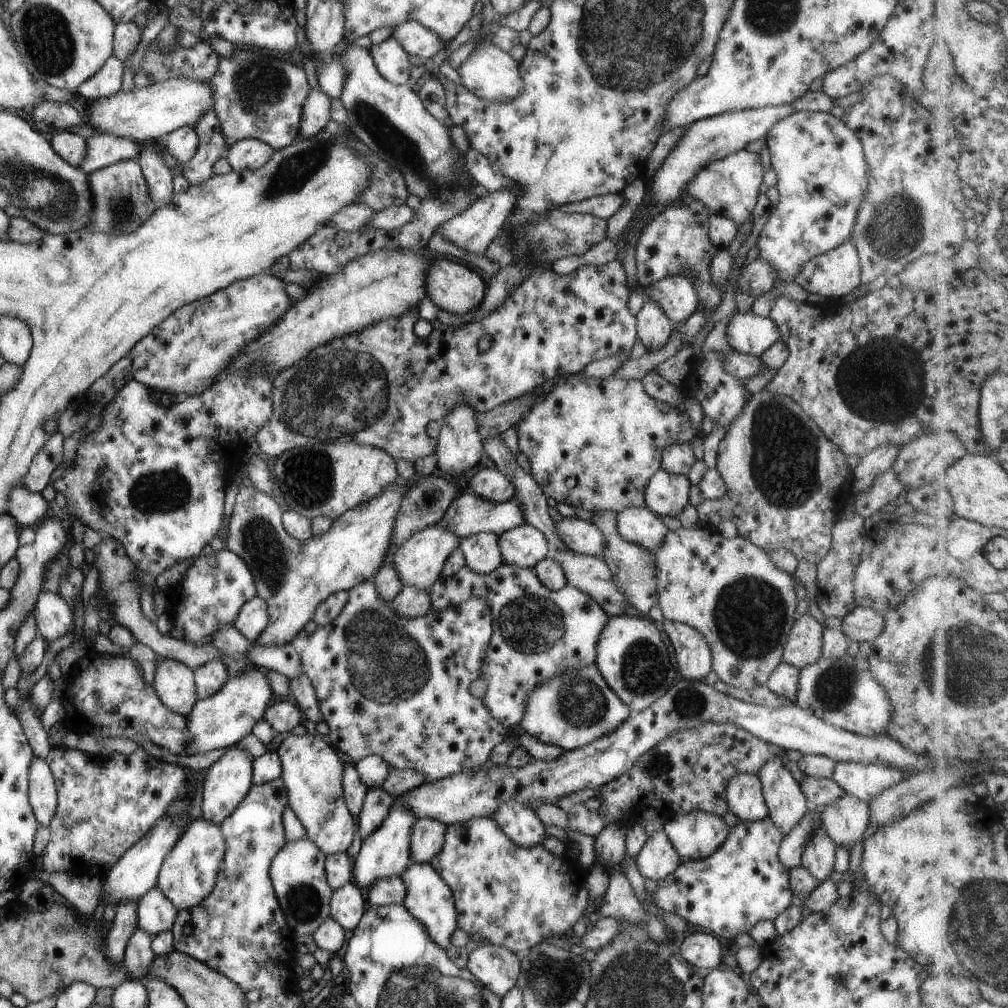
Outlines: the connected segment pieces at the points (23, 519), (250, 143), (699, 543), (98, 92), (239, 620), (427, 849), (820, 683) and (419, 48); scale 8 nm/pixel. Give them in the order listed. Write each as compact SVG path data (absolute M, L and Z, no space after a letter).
M23 479L10 494L7 513L21 526L35 528L44 518L49 503L41 493L27 490Z
M244 138L226 149L223 156L233 170L255 170L271 158L273 151L260 140Z
M707 525L695 526L695 528L684 528L679 526L675 530L671 530L663 536L663 544L652 552L653 562L655 562L655 578L656 578L656 591L658 596L657 604L662 610L662 616L669 622L681 623L690 626L692 629L697 630L703 638L707 641L711 652L711 670L715 672L718 679L723 681L726 685L733 688L741 688L741 690L751 690L755 686L765 684L769 678L769 674L775 670L775 667L782 661L782 650L787 640L789 631L797 618L795 606L797 606L797 596L795 596L795 588L793 588L793 580L790 574L779 570L771 559L769 553L765 550L753 546L746 538L741 538L737 535L734 538L723 538L719 531L712 529Z
M113 55L109 56L103 66L75 88L75 94L85 100L107 98L120 90L124 64Z
M255 595L238 610L233 626L252 644L267 624L267 618L265 601Z
M433 818L415 819L409 834L410 862L428 862L443 846L445 824Z
M847 653L835 659L819 657L798 672L794 702L799 708L810 711L825 724L859 736L881 736L886 732L892 714L891 702L867 670L864 657L851 657Z
M413 21L398 24L393 28L390 36L394 36L395 40L399 41L401 48L407 54L414 54L424 60L439 52L446 45L446 42L443 42L435 32Z

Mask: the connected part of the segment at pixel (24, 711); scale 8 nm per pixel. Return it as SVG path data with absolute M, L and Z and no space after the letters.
M21 690L18 693L23 702L17 704L14 710L17 711L17 717L22 724L22 729L26 731L27 738L30 739L30 745L34 749L34 756L45 759L50 749L49 744L47 744L47 731L43 730L40 717L33 714L33 710L29 706L29 699L27 699L28 694L21 692Z

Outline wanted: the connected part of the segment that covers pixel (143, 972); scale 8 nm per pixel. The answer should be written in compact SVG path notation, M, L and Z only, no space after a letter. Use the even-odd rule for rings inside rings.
M139 928L129 936L123 956L123 970L127 970L130 980L145 982L149 964L153 962L154 954L150 946L151 936Z

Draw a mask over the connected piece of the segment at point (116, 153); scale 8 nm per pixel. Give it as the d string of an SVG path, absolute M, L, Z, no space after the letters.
M91 135L85 139L85 158L78 167L88 175L114 162L134 159L139 154L140 147L140 144L125 137Z

